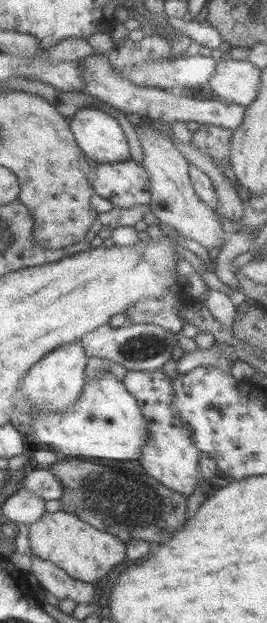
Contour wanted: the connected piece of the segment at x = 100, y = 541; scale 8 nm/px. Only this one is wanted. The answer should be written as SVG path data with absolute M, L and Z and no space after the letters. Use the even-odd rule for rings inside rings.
M65 510L46 513L38 522L31 524L23 540L32 548L33 554L59 565L76 580L84 580L95 585L108 578L114 568L118 568L129 559L129 545L119 536L104 532L82 520L77 514L70 514Z

